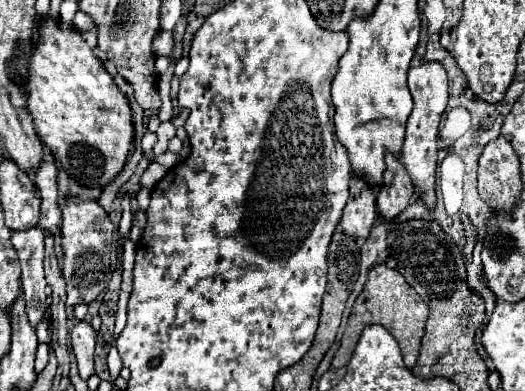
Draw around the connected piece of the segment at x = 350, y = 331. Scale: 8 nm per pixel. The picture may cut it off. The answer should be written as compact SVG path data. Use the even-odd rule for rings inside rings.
M385 264L373 266L369 270L367 282L365 282L361 294L357 296L357 300L353 304L353 310L351 310L351 316L349 316L349 324L347 324L347 328L343 332L341 346L335 352L333 362L331 362L333 368L341 368L341 366L345 366L349 362L349 358L353 354L353 348L355 348L355 342L359 340L363 328L369 326L369 324L385 326L393 334L393 338L399 342L405 366L413 368L415 360L417 360L417 354L419 354L419 340L421 340L421 336L425 332L427 316L429 316L427 304L421 300L421 296L417 292L413 292L413 288L405 282L405 278L397 270L387 268Z

